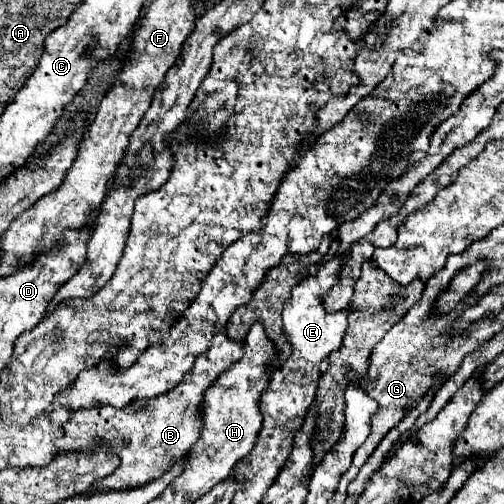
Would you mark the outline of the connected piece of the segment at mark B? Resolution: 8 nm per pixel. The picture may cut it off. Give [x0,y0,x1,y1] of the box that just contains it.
[55,331,243,493]

